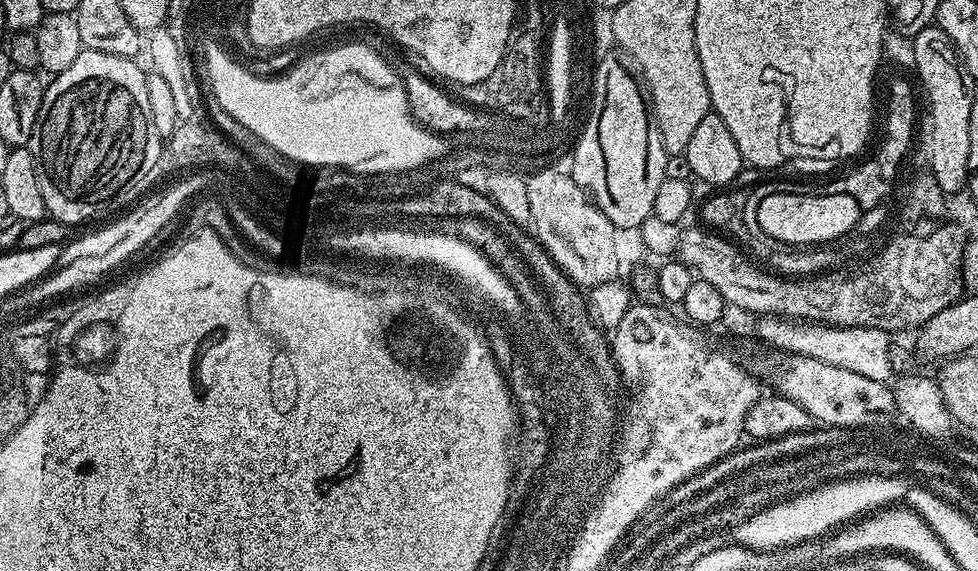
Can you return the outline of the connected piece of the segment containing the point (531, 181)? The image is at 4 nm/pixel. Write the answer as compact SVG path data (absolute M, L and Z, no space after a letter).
M543 167L527 177L533 235L577 287L613 283L620 268L618 230L592 203L584 188L578 186L575 177L558 169Z

